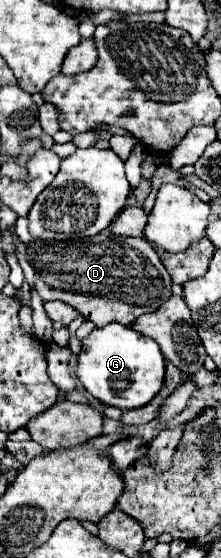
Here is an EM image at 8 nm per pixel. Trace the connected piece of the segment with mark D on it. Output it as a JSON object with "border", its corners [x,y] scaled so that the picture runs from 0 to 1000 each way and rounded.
{"border":[[[443,418],[416,428],[181,432],[118,439],[118,461],[163,486],[163,522],[199,539],[290,539],[434,586],[507,575],[588,582],[633,565],[706,557],[769,529],[778,500],[724,457],[661,428]]]}

